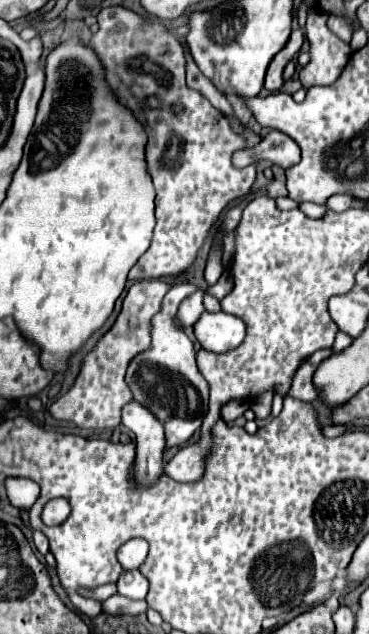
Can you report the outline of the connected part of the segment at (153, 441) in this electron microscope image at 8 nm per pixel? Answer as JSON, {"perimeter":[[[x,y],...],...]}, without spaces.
{"perimeter":[[[131,401],[123,407],[121,423],[135,433],[137,457],[133,475],[139,485],[153,483],[163,469],[163,449],[165,449],[165,427],[145,405]]]}

